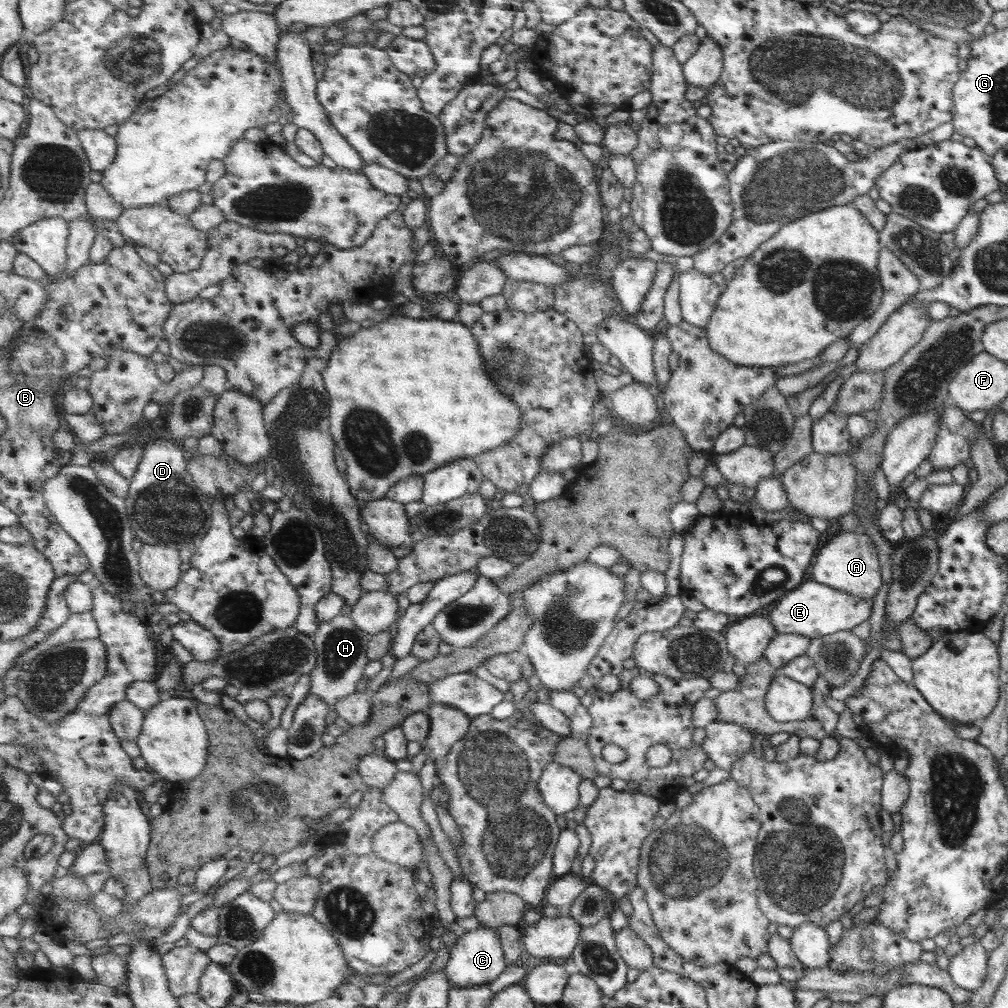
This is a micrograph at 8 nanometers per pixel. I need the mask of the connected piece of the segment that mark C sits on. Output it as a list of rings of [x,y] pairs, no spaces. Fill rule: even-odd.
[[[479,925],[463,934],[450,949],[450,959],[444,968],[445,976],[455,988],[475,988],[475,986],[491,985],[506,971],[508,961],[499,940],[498,929]]]

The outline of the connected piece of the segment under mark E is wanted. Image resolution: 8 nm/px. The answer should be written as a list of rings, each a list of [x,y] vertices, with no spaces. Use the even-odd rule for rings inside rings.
[[[815,581],[801,582],[797,588],[787,592],[773,604],[768,612],[777,634],[796,634],[813,639],[825,637],[837,631],[850,631],[871,616],[872,600],[857,600],[844,592]]]

